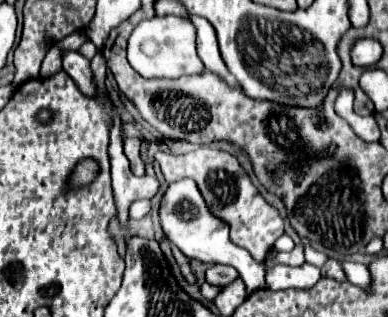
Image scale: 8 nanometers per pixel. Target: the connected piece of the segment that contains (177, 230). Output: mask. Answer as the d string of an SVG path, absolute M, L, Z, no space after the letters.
M186 178L186 180L174 182L168 186L162 206L160 206L160 220L162 220L166 238L172 244L176 244L188 258L196 258L196 260L202 260L208 264L230 264L240 272L240 278L244 280L248 292L264 288L264 284L266 284L264 282L264 276L266 276L264 262L256 262L248 250L230 244L228 224L208 210L194 180Z

